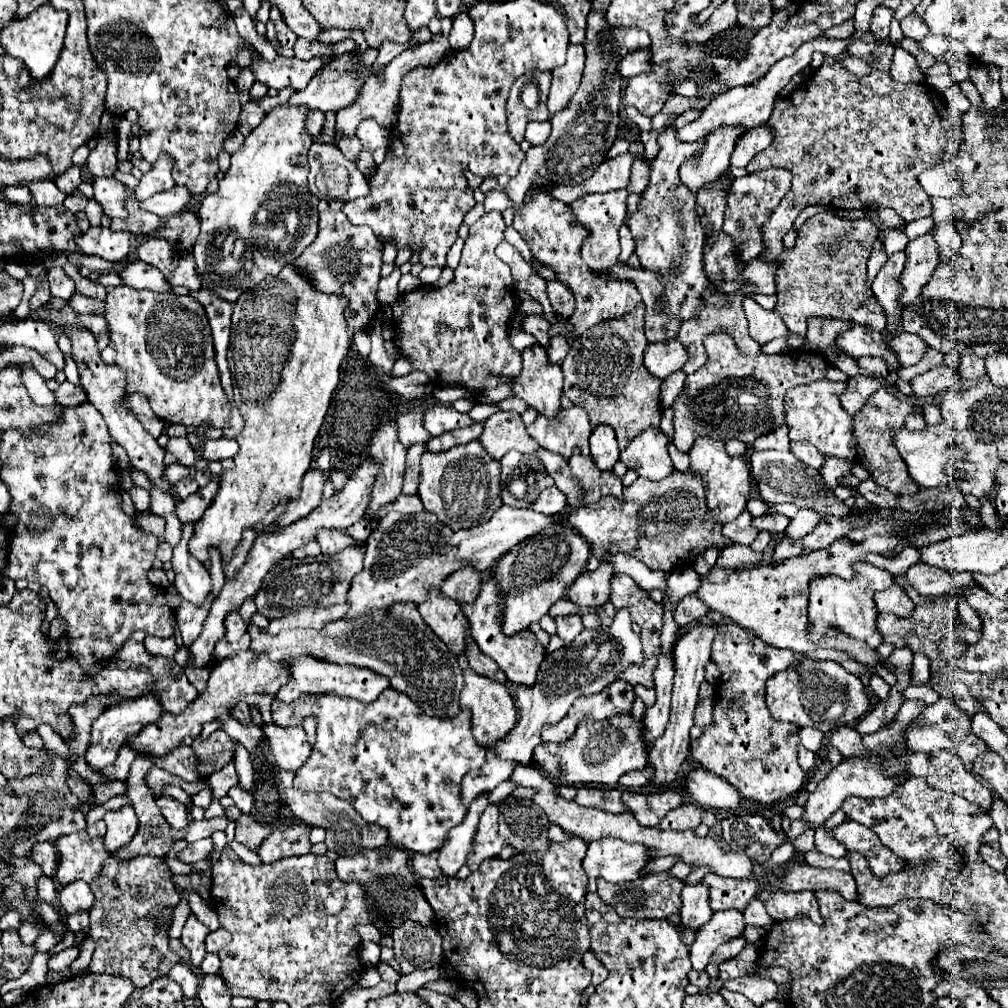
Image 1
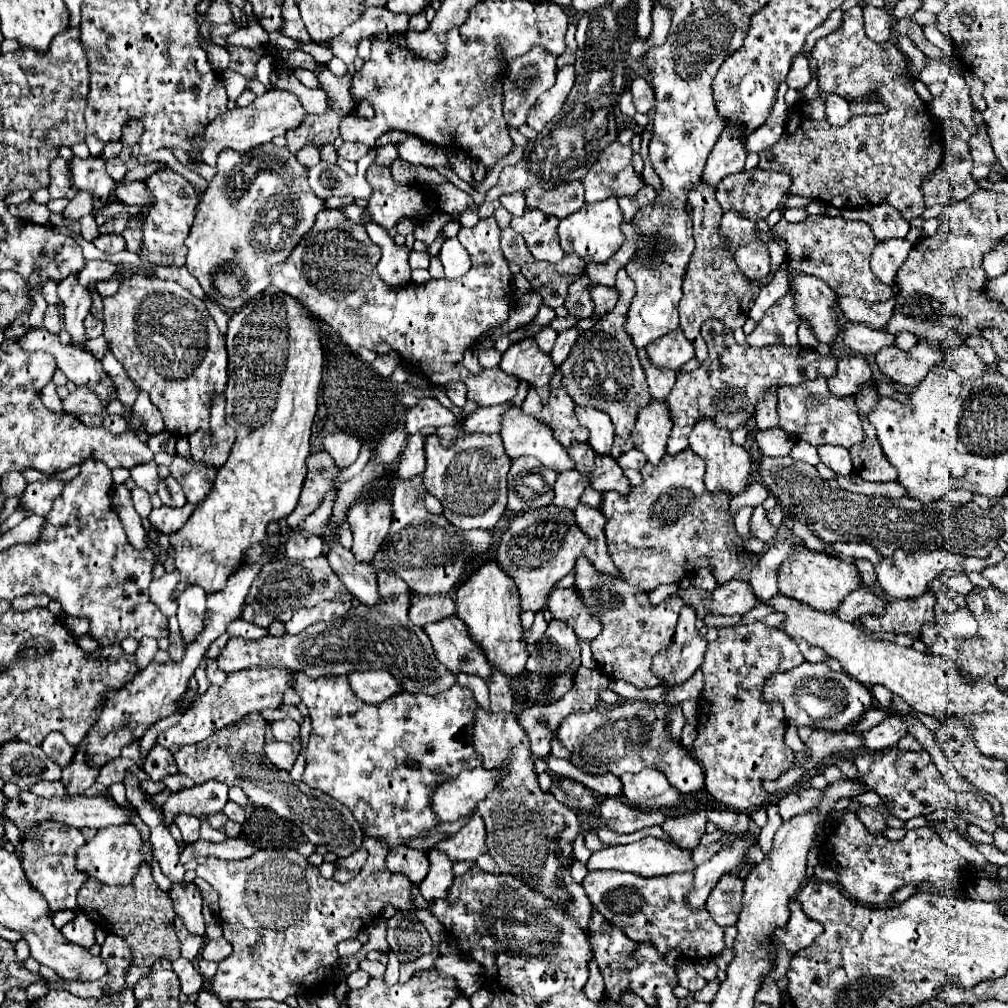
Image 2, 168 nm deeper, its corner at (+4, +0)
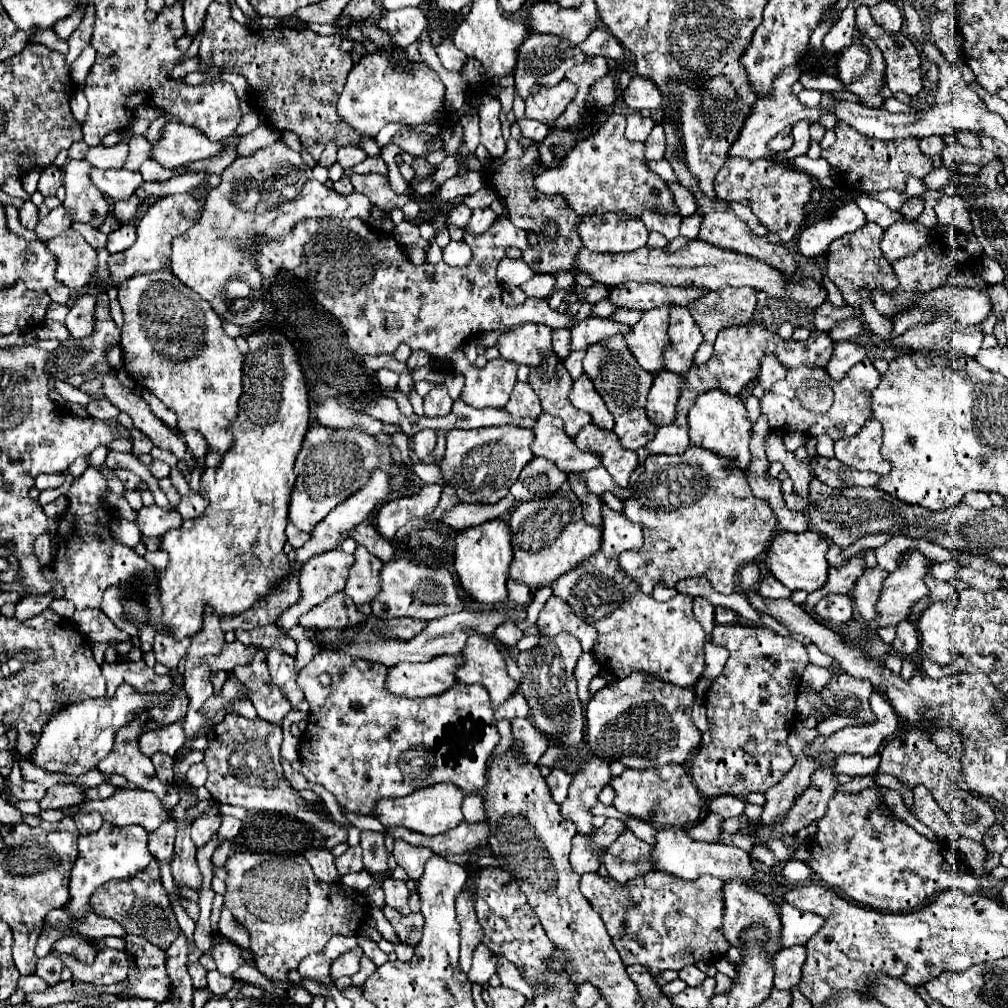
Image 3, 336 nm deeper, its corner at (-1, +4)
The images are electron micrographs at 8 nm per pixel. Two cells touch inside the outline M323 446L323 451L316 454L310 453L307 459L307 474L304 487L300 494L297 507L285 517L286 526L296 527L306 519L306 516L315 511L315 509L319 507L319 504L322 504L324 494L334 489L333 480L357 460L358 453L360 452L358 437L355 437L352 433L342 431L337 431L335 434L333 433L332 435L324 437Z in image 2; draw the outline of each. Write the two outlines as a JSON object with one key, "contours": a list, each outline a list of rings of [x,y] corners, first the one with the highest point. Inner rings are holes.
{"contours":[[[[342,431],[324,437],[323,446],[324,451],[327,451],[336,466],[342,470],[351,466],[357,460],[360,452],[358,437],[355,437],[352,433]]],[[[321,451],[310,453],[307,459],[307,474],[297,507],[287,517],[286,526],[296,527],[306,516],[315,511],[324,500],[324,494],[334,489],[333,480],[343,472],[327,454]]]]}

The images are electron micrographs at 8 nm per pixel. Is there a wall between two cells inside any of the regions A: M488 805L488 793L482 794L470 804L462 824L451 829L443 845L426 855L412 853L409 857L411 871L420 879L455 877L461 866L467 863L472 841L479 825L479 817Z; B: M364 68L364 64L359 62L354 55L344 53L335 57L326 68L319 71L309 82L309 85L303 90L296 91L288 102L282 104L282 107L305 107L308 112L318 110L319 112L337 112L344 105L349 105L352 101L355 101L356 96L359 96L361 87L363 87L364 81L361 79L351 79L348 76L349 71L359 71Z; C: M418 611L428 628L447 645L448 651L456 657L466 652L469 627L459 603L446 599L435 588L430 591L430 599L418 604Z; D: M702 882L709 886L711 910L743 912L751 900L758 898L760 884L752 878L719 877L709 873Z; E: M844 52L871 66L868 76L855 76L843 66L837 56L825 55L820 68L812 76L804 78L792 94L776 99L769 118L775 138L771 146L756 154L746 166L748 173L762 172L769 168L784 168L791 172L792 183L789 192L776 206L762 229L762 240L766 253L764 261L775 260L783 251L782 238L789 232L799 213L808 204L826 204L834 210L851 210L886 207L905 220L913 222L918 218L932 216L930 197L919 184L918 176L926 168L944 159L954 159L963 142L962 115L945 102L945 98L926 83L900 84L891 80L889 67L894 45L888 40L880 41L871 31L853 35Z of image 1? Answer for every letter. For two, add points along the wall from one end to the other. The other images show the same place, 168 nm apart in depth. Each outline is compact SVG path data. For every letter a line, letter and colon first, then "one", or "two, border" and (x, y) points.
A: two, border (437, 851), (435, 859), (442, 876)
B: one
C: one
D: one
E: one

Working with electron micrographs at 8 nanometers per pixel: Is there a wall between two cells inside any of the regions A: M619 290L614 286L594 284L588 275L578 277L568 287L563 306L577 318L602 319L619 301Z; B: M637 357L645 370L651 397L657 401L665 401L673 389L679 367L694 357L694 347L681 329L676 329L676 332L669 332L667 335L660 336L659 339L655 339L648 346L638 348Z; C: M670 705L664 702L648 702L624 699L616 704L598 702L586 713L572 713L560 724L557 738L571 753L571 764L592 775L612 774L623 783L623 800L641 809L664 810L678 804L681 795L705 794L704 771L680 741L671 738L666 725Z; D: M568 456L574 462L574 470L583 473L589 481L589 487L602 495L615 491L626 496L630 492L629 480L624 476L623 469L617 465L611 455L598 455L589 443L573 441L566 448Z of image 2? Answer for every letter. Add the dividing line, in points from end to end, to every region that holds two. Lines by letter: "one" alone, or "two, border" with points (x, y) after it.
A: two, border (594, 284), (587, 289), (593, 304), (592, 316)
B: two, border (646, 347), (646, 356), (652, 364), (677, 371)
C: two, border (619, 776), (626, 772), (636, 773), (647, 766), (655, 766), (680, 795)
D: one

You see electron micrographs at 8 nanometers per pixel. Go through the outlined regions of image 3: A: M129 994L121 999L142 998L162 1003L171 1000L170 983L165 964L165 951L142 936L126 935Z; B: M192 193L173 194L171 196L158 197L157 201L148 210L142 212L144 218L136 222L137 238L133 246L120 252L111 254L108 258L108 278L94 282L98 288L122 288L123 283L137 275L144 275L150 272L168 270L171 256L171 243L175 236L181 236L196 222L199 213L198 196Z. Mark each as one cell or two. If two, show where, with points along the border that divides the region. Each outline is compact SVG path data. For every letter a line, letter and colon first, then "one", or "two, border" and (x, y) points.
A: one
B: one

